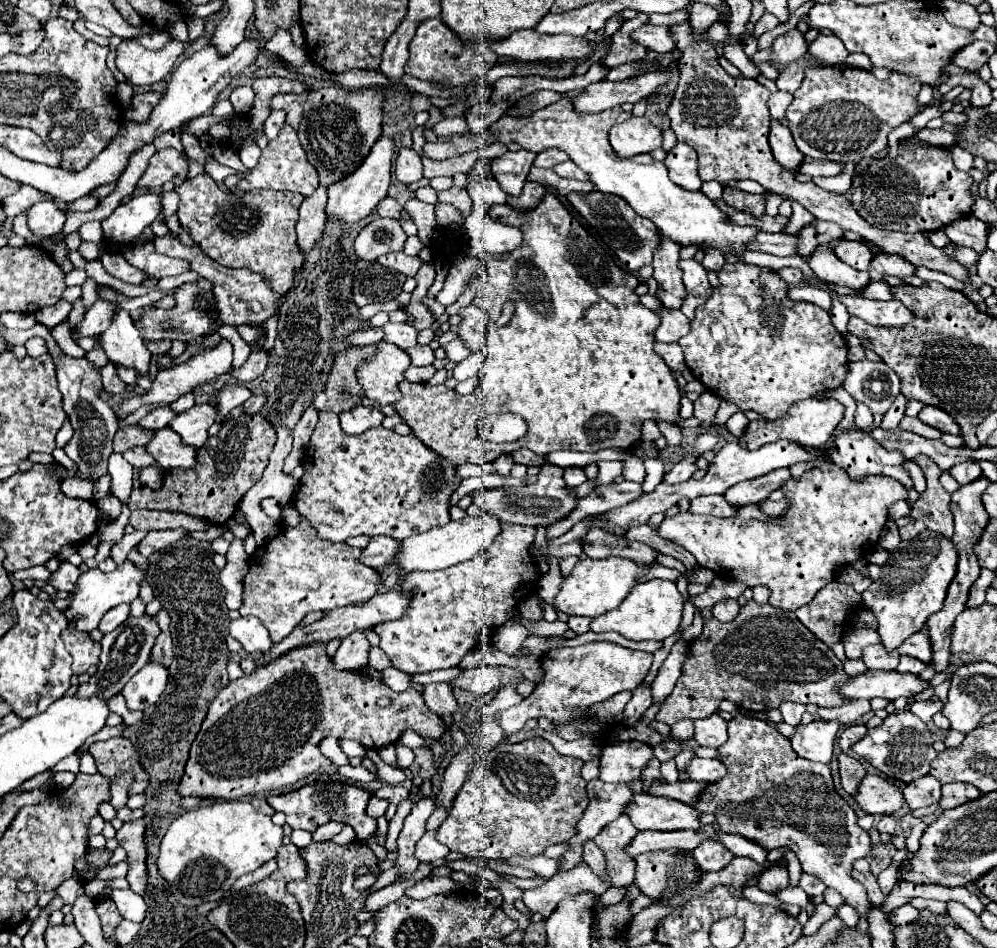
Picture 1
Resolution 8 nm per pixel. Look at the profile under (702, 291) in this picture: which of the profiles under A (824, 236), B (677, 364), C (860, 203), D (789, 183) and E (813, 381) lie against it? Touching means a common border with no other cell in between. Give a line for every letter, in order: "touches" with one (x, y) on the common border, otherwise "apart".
A: apart
B: apart
C: apart
D: apart
E: touches (700, 304)

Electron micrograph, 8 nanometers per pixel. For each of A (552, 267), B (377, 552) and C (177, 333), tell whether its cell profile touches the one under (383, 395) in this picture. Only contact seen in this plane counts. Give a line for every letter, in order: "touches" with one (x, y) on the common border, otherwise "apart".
A: touches (400, 391)
B: apart
C: apart

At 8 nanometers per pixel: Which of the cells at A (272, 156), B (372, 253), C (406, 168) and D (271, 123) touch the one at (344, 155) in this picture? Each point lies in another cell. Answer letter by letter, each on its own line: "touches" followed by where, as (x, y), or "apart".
A: touches (304, 151)
B: apart
C: apart
D: touches (281, 109)

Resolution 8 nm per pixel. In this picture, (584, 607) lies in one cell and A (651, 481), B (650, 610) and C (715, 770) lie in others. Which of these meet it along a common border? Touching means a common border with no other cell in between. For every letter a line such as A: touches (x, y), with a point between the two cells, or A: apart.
A: apart
B: touches (618, 604)
C: apart

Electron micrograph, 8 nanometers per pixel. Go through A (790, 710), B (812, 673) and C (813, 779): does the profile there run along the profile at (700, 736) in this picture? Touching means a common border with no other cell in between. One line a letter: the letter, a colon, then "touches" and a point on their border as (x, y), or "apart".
A: apart
B: touches (705, 717)
C: touches (727, 736)

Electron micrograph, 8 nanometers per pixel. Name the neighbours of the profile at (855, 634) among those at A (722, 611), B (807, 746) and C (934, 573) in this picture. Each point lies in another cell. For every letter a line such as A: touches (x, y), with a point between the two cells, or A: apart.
A: apart
B: apart
C: touches (878, 635)

